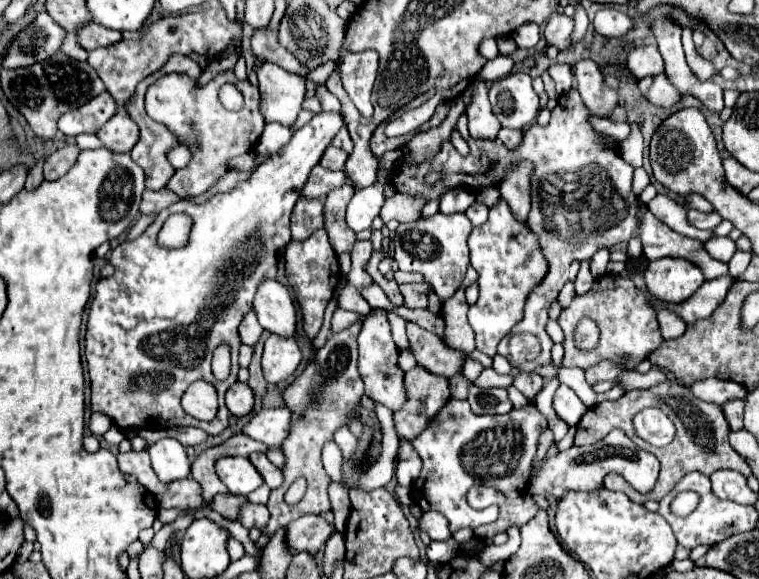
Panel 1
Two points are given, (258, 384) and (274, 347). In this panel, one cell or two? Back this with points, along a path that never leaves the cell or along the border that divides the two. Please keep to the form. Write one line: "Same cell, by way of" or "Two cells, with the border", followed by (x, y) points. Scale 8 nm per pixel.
Two cells, with the border (268, 383), (265, 380), (265, 377), (262, 373), (261, 360), (265, 340), (270, 336), (270, 333)

